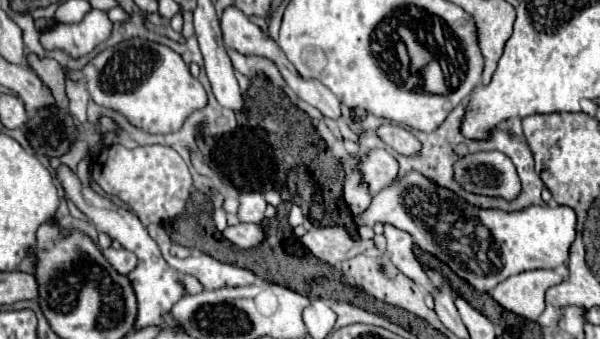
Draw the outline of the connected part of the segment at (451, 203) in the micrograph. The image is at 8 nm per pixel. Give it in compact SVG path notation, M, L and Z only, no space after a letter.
M408 172L404 178L396 178L388 188L374 194L370 208L360 216L360 224L374 226L376 222L392 224L404 232L408 232L418 248L432 254L440 262L448 264L452 272L466 280L478 292L490 292L496 284L504 282L508 276L536 270L536 268L556 268L568 260L570 244L576 238L576 214L568 206L528 206L516 212L504 212L496 208L478 208L456 196L448 188L440 188L432 184L420 172Z

